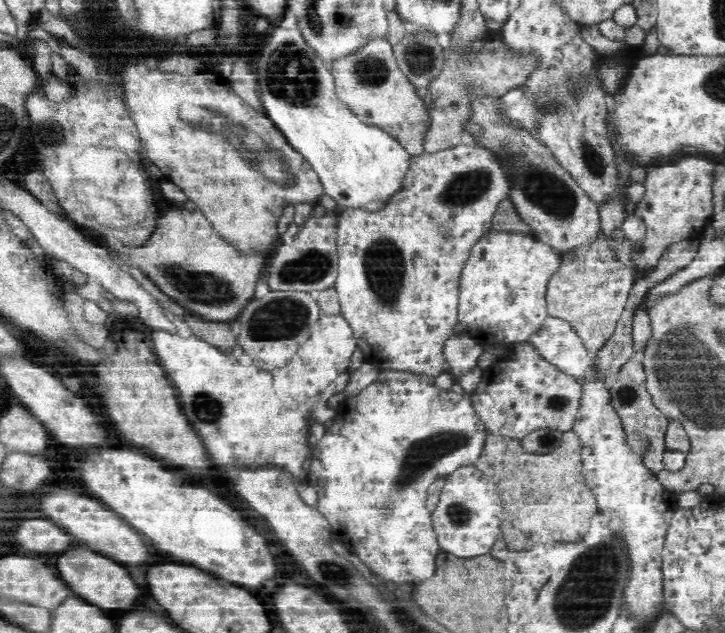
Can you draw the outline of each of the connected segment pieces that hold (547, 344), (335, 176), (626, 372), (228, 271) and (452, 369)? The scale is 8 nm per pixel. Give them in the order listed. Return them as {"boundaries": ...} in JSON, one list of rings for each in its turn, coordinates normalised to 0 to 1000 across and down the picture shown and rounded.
{"boundaries":[[[[757,499],[731,537],[750,567],[797,600],[817,572],[817,559],[808,553],[794,520],[778,506]]],[[[383,44],[372,62],[372,70],[364,73],[364,85],[356,104],[356,133],[364,180],[381,197],[399,231],[425,258],[444,292],[444,302],[463,322],[465,330],[486,330],[506,338],[527,336],[545,319],[543,310],[559,300],[570,246],[541,210],[503,194],[466,158],[450,100],[444,90],[436,88],[430,71],[425,71],[422,58],[411,47]]],[[[876,564],[861,575],[850,603],[841,603],[841,624],[844,624],[844,640],[855,652],[862,682],[886,681],[899,690],[899,711],[890,728],[890,736],[897,744],[910,747],[914,742],[914,722],[920,708],[917,706],[917,689],[923,673],[923,664],[905,645],[898,622],[890,608],[890,585],[883,564]]],[[[236,330],[229,338],[222,338],[217,344],[215,363],[196,390],[177,393],[168,387],[168,382],[157,379],[150,381],[146,392],[177,403],[181,417],[185,414],[183,419],[194,423],[200,436],[207,439],[225,463],[252,487],[265,490],[268,496],[284,499],[287,506],[314,506],[320,499],[328,502],[338,480],[350,471],[350,455],[361,427],[359,411],[331,411],[331,403],[326,404],[327,398],[320,398],[320,392],[314,392],[312,385],[303,385],[303,378],[298,376],[287,348],[281,348],[276,335],[254,335],[254,332],[257,330]]],[[[644,529],[621,532],[612,542],[611,550],[611,564],[618,577],[618,588],[629,597],[657,577],[665,558],[663,542]]]]}

